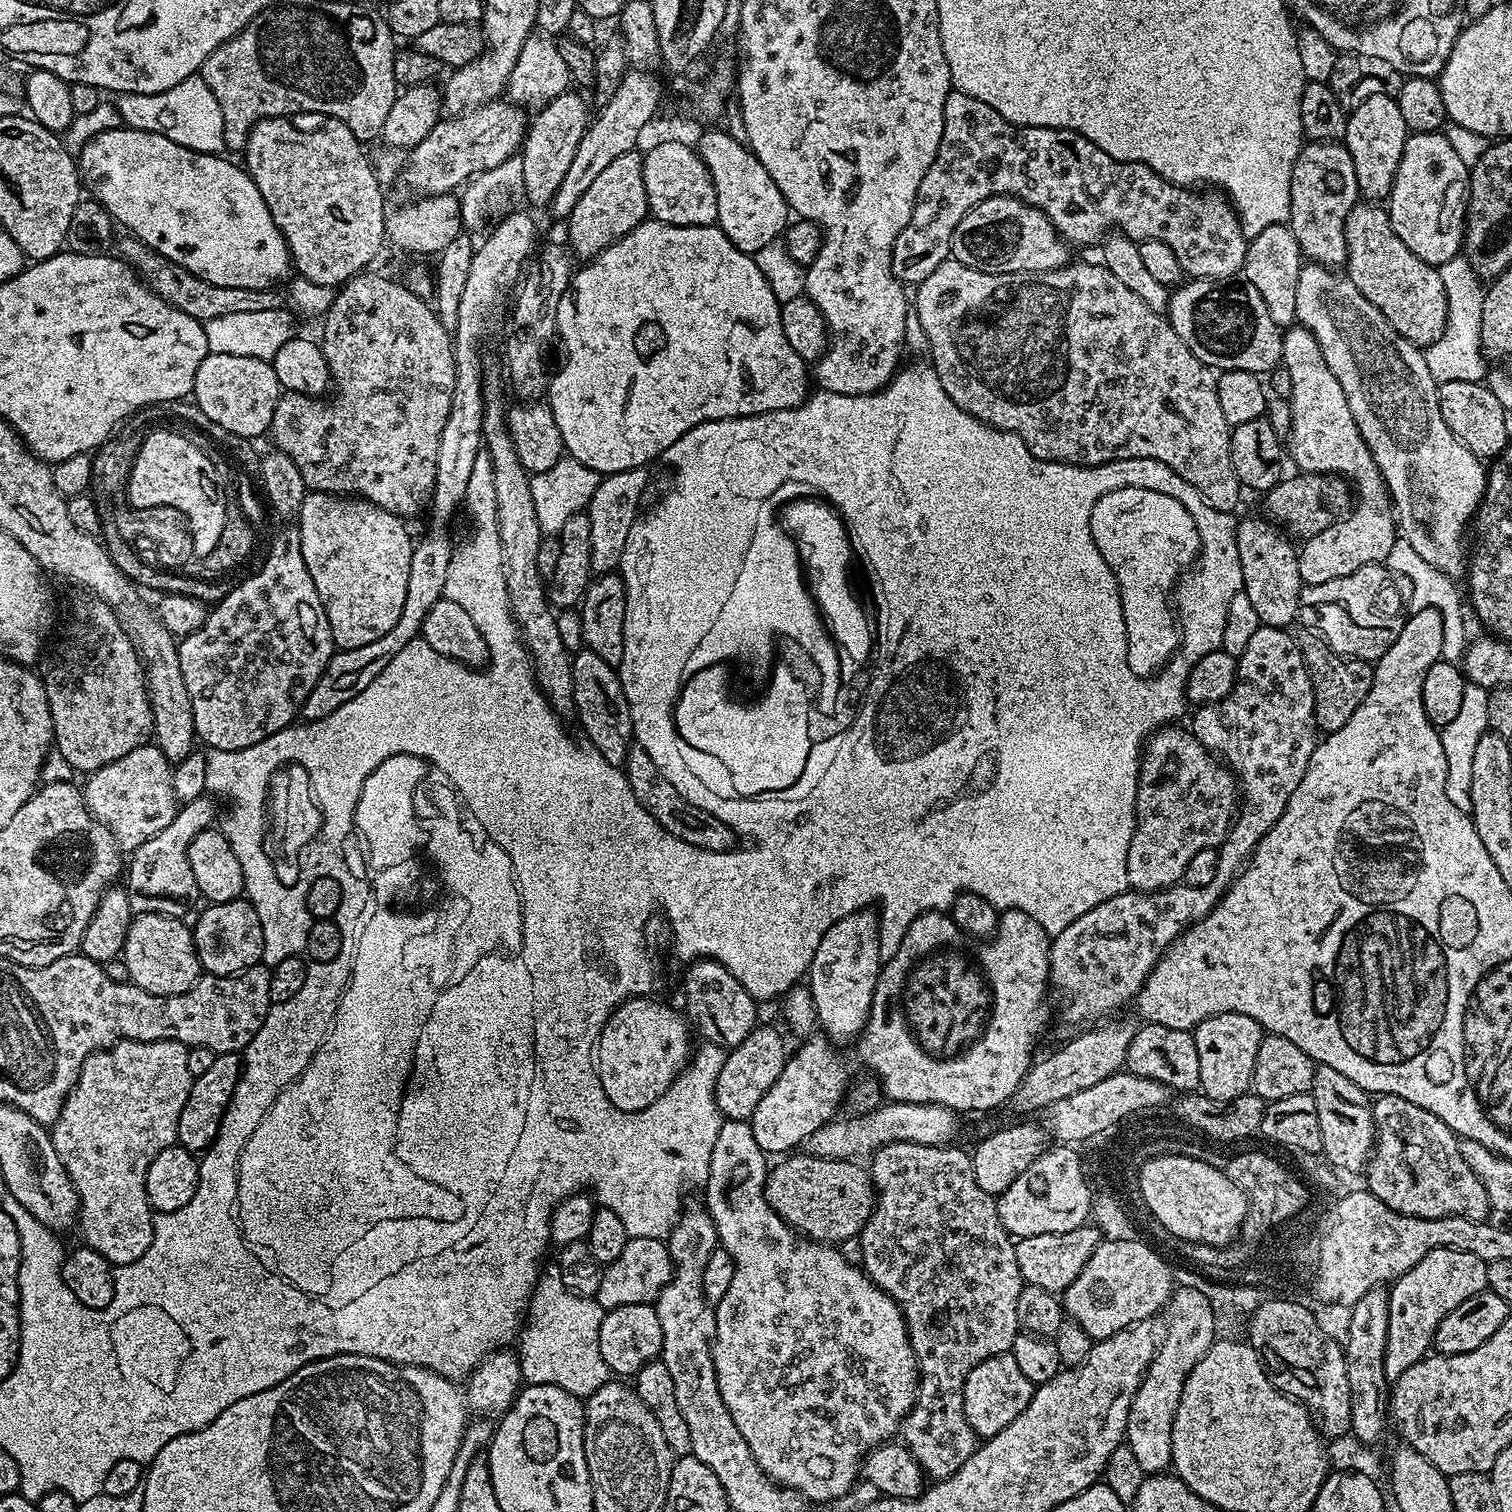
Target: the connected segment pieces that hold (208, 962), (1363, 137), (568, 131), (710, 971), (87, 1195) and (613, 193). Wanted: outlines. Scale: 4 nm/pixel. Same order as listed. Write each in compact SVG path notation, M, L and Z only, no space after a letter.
M247 902L231 904L208 904L201 914L200 921L192 928L192 937L196 943L196 953L200 959L201 969L209 976L234 976L241 968L253 968L263 958L262 925L256 920L254 906Z
M1373 90L1356 109L1348 112L1346 134L1342 143L1350 158L1354 158L1354 178L1358 178L1358 190L1365 201L1387 201L1398 174L1398 162L1402 162L1404 143L1408 141L1409 135L1406 118L1402 118L1402 110L1398 110L1395 95Z
M567 90L543 105L533 120L531 117L519 156L524 183L522 196L533 204L533 209L547 209L551 205L558 186L562 186L562 178L566 178L566 170L570 170L570 162L574 162L574 154L578 154L578 142L582 142L582 134L590 123L588 104L579 94L579 91Z
M697 958L687 965L688 973L684 976L684 1008L691 1027L704 1035L710 1044L731 1050L737 1048L757 1027L757 1001L751 992L744 989L717 960Z
M118 1040L112 1047L105 1048L103 1052L92 1053L81 1066L76 1085L64 1099L64 1105L58 1118L50 1126L54 1150L58 1150L58 1158L62 1158L62 1166L66 1166L66 1174L76 1188L77 1198L80 1199L78 1229L80 1228L80 1236L84 1239L81 1240L83 1247L92 1248L98 1254L102 1254L113 1266L134 1262L138 1258L142 1258L142 1254L146 1254L146 1250L150 1250L150 1242L154 1238L154 1226L152 1225L154 1210L150 1206L146 1194L146 1170L150 1170L150 1162L154 1162L154 1158L158 1158L158 1154L162 1154L162 1150L176 1144L178 1118L182 1115L182 1106L186 1106L186 1098L190 1094L190 1086L194 1079L190 1074L190 1066L186 1063L188 1049L188 1045L179 1044L173 1040L155 1040L154 1042Z
M633 150L626 154L618 154L592 185L586 189L586 194L578 198L574 210L566 217L568 224L567 247L573 257L587 262L606 250L614 242L618 242L630 230L638 227L642 221L649 219L648 199L646 198L646 182L642 182L642 166L644 157L639 151Z

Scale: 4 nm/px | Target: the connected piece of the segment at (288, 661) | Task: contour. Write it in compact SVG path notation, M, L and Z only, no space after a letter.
M292 526L285 532L280 532L272 540L272 545L268 548L268 557L264 560L264 565L257 570L253 576L245 578L241 584L237 583L232 587L225 597L211 605L206 622L194 630L194 634L183 637L178 644L178 662L182 666L182 678L186 678L186 690L190 694L190 706L194 710L194 730L197 741L201 745L209 744L207 747L214 752L225 752L226 750L246 750L266 738L270 734L278 734L283 728L289 727L301 715L301 708L309 698L310 692L314 690L320 675L326 670L327 663L330 662L334 653L334 641L330 622L322 602L318 598L318 590L314 586L314 578L310 578L310 570L306 570L306 562L302 558L300 549L300 529Z

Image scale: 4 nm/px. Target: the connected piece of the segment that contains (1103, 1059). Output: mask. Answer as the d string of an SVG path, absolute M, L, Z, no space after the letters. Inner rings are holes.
M1135 1019L1111 1020L1089 1027L1092 1028L1089 1032L1066 1041L1057 1052L1052 1052L1041 1060L1039 1057L1014 1090L1010 1108L1016 1112L1034 1112L1038 1108L1046 1110L1054 1102L1070 1098L1070 1094L1078 1094L1078 1090L1086 1090L1086 1086L1094 1086L1102 1082L1102 1078L1110 1078L1110 1074L1121 1071L1128 1059L1130 1042L1138 1024ZM1108 1022L1109 1024L1104 1024Z

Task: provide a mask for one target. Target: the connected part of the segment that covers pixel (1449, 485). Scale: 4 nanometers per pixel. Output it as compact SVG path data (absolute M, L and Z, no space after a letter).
M1308 262L1300 269L1300 273L1298 274L1298 290L1296 291L1296 319L1299 327L1308 328L1310 334L1314 334L1314 338L1326 358L1326 366L1330 366L1330 370L1334 370L1334 378L1338 378L1342 390L1346 394L1346 402L1350 402L1350 414L1354 414L1354 422L1358 426L1358 430L1370 450L1375 471L1382 474L1384 484L1388 488L1390 504L1394 509L1395 519L1398 521L1399 535L1402 537L1403 543L1404 540L1408 543L1405 544L1407 551L1420 555L1424 561L1430 562L1430 566L1434 566L1434 570L1438 570L1442 574L1453 578L1463 577L1466 572L1466 536L1464 540L1464 524L1471 525L1473 523L1476 510L1480 507L1480 500L1484 497L1486 468L1482 460L1474 455L1451 432L1449 426L1446 426L1446 421L1442 418L1442 410L1439 408L1438 385L1434 374L1430 374L1430 366L1426 366L1426 358L1424 357L1423 351L1417 345L1411 344L1406 338L1402 338L1402 334L1398 334L1398 330L1394 330L1394 326L1390 326L1390 322L1386 322L1383 314L1361 294L1358 286L1354 286L1354 282L1349 280L1347 275L1341 274L1339 271L1331 268L1325 268L1323 264Z

